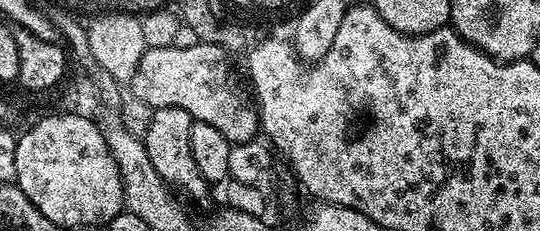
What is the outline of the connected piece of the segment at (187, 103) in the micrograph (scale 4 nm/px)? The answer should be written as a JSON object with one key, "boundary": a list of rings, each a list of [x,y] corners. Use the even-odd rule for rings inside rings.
{"boundary":[[[200,41],[190,48],[150,47],[142,53],[127,87],[133,90],[134,97],[139,102],[146,103],[149,109],[159,107],[187,109],[187,113],[191,113],[196,122],[215,125],[215,129],[219,129],[219,133],[223,133],[223,137],[227,137],[230,144],[251,142],[259,135],[259,111],[252,99],[240,94],[240,88],[233,82],[236,73],[229,60],[229,56],[221,58],[221,53],[214,46],[205,45]]]}

